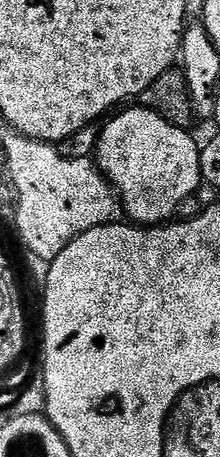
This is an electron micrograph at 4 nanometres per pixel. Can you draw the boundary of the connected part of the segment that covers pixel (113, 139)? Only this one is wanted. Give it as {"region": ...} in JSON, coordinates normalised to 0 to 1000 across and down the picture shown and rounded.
{"region":[[[568,234],[545,241],[568,245],[532,243],[505,256],[436,315],[427,350],[527,422],[559,470],[568,464],[568,475],[623,495],[727,495],[777,484],[827,442],[877,435],[918,411],[914,317],[891,315],[859,282],[755,267],[700,241],[614,234]]]}

